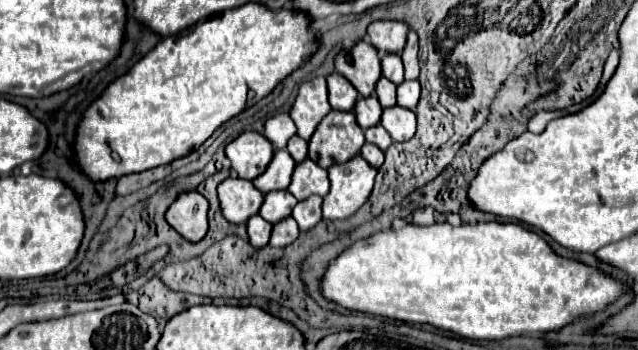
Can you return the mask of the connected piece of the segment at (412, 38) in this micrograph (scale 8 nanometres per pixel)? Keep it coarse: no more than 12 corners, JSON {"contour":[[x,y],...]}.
{"contour":[[409,31],[401,53],[405,79],[419,79],[417,35]]}

